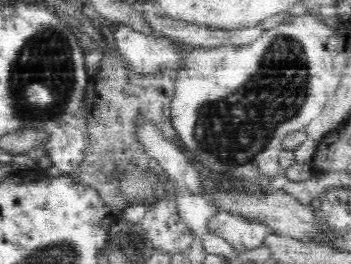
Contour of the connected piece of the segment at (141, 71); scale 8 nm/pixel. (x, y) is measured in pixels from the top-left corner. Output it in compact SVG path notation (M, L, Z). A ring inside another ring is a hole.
M118 24L117 30L112 35L105 36L114 40L122 61L136 75L153 74L155 71L164 69L167 66L172 66L173 69L177 70L177 54L175 54L175 48L173 48L173 44L169 40L165 40L161 36L149 37L125 24Z

